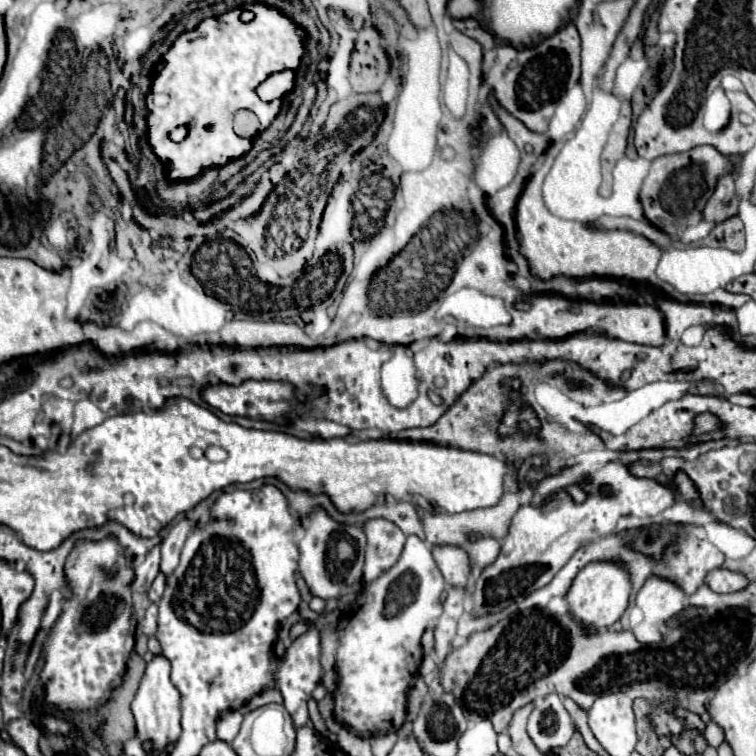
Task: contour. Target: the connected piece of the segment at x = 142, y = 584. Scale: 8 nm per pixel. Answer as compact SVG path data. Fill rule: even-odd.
M160 544L154 546L154 548L150 550L148 558L146 558L142 564L138 564L134 570L136 570L136 580L134 580L134 584L132 584L132 590L134 590L136 594L142 594L142 592L146 592L146 590L150 588L152 580L154 580L154 578L158 576L158 572L160 572Z

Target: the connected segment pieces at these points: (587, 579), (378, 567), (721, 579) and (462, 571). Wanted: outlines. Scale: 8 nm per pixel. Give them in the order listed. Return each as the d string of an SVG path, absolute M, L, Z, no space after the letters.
M606 560L606 562L590 562L590 564L586 564L578 572L578 576L574 578L574 582L572 582L566 596L568 596L568 602L572 606L574 618L582 626L608 628L616 620L620 620L620 616L628 608L630 592L632 592L632 582L630 582L630 574L626 572L626 568L622 568L622 564L618 564L614 560Z
M372 518L366 526L366 536L368 548L364 564L364 582L372 582L396 564L406 542L406 534L386 518Z
M716 568L710 574L706 574L706 584L714 592L736 592L736 590L742 590L748 584L748 580L738 572L730 572L726 568Z
M432 546L432 556L448 586L466 588L470 578L470 558L460 546Z

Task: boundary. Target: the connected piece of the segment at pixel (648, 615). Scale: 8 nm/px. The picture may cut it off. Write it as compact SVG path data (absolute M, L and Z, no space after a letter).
M652 574L636 594L636 606L644 612L644 620L632 632L640 642L654 644L662 640L666 620L688 606L688 596L676 582Z

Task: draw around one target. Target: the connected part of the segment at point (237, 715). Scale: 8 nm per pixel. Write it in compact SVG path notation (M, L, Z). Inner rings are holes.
M230 710L226 714L222 714L222 718L218 720L218 738L224 740L224 742L232 742L240 730L240 724L242 724L242 712L238 710Z

